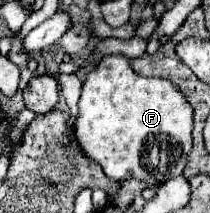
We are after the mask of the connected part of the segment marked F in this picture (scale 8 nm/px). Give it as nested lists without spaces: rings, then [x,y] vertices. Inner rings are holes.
[[[104,56],[100,64],[86,76],[80,96],[80,114],[76,118],[76,140],[88,158],[98,162],[112,180],[138,178],[148,186],[158,186],[182,174],[186,156],[192,148],[192,110],[180,90],[164,78],[144,78],[134,74],[126,56]]]

